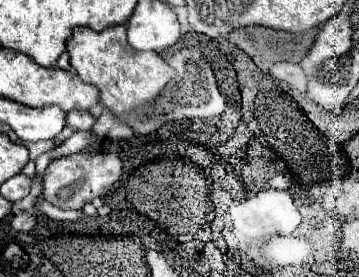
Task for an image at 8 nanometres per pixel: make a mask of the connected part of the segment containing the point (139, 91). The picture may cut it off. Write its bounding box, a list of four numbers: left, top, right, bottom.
[66,26,174,114]

